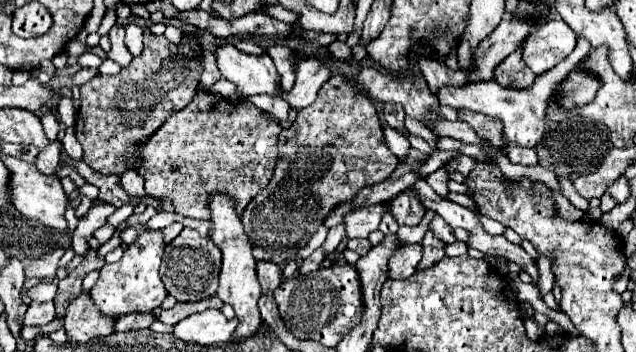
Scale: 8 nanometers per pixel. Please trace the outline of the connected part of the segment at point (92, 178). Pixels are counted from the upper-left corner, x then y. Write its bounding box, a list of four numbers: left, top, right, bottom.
[61,154,161,210]

